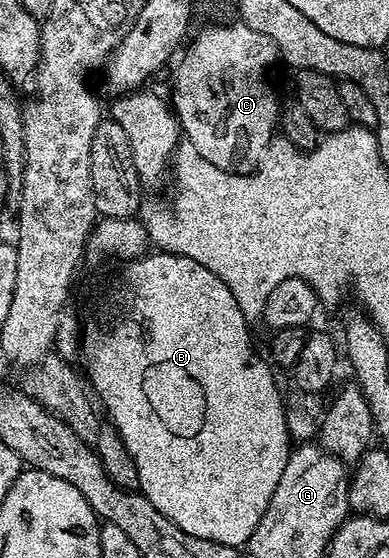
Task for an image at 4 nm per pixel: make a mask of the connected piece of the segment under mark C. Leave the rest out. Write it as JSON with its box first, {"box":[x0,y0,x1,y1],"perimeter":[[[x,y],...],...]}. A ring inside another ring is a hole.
{"box":[170,21,282,169],"perimeter":[[[243,21],[235,22],[208,27],[192,44],[187,44],[188,52],[186,47],[179,56],[180,64],[172,71],[170,98],[183,138],[189,139],[213,167],[225,169],[233,166],[236,138],[239,135],[271,136],[272,126],[274,129],[281,118],[282,106],[264,76],[278,63],[276,47]]]}

